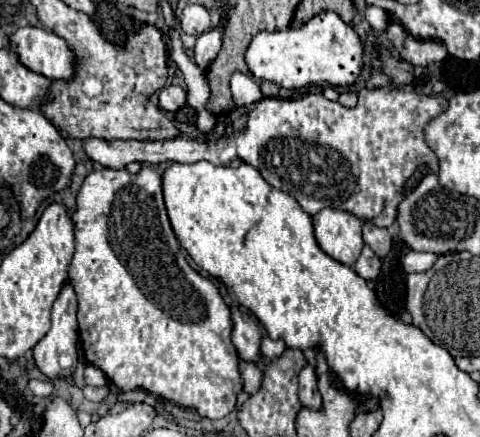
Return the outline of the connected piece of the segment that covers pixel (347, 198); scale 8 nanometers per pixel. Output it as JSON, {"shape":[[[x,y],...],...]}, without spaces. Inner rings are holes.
{"shape":[[[362,88],[358,94],[358,104],[354,108],[344,108],[338,102],[326,100],[322,94],[308,94],[298,100],[278,100],[262,98],[256,108],[248,114],[248,124],[236,132],[222,136],[218,140],[186,140],[176,138],[176,142],[128,142],[128,140],[104,140],[86,138],[84,152],[90,160],[108,168],[124,168],[130,162],[158,164],[158,162],[200,162],[208,160],[216,166],[230,164],[234,158],[242,158],[246,164],[254,166],[264,180],[290,194],[306,214],[314,216],[322,208],[338,208],[354,214],[362,222],[372,222],[380,228],[388,228],[396,220],[396,208],[402,202],[404,182],[414,174],[418,164],[430,164],[436,172],[436,156],[424,142],[424,126],[436,114],[446,108],[446,98],[424,96],[416,92],[404,92],[400,88]]]}

